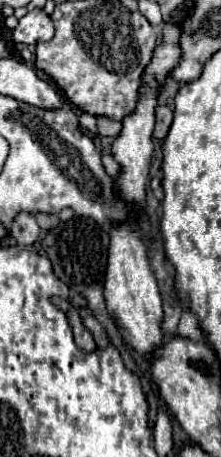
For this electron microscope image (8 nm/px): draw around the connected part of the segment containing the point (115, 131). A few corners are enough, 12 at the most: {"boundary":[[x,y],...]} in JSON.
{"boundary":[[98,117],[102,137],[118,137],[122,123],[108,117]]}

